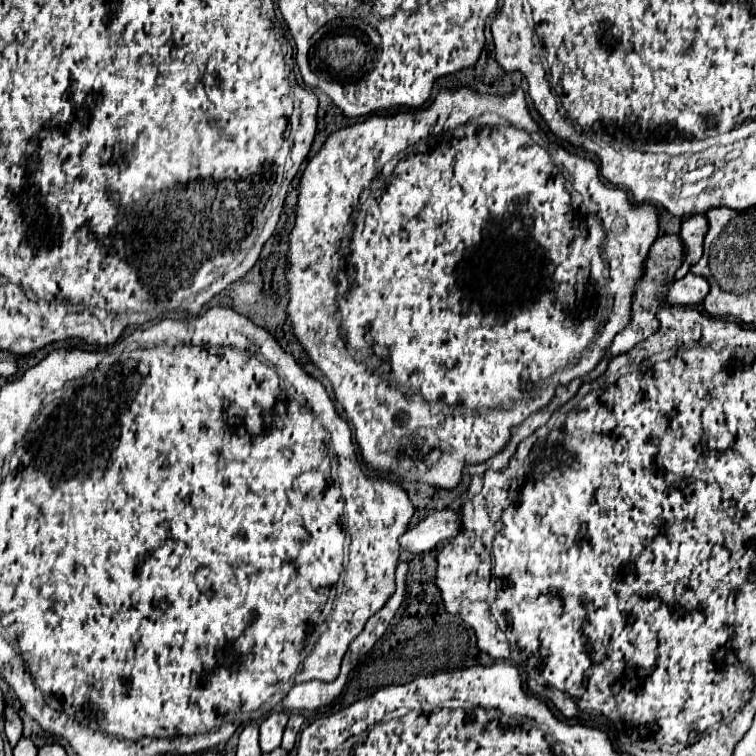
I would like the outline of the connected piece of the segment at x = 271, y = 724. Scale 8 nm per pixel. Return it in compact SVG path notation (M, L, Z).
M285 711L271 713L267 719L263 719L263 723L261 723L261 735L259 735L259 743L261 743L261 751L263 753L269 753L269 751L273 751L273 749L279 747L283 729L287 725L287 719L289 719L289 715Z

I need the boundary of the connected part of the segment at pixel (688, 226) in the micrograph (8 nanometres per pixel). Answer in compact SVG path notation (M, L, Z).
M705 215L689 217L687 221L683 221L679 235L685 243L687 259L681 265L681 269L675 273L675 279L681 279L685 273L689 273L689 269L695 265L695 261L699 261L699 257L703 253L703 241L707 235L707 217Z

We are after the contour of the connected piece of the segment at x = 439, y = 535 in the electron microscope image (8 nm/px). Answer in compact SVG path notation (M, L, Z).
M443 509L425 517L419 525L411 527L401 539L401 547L413 555L431 551L435 545L453 539L461 529L461 511Z

